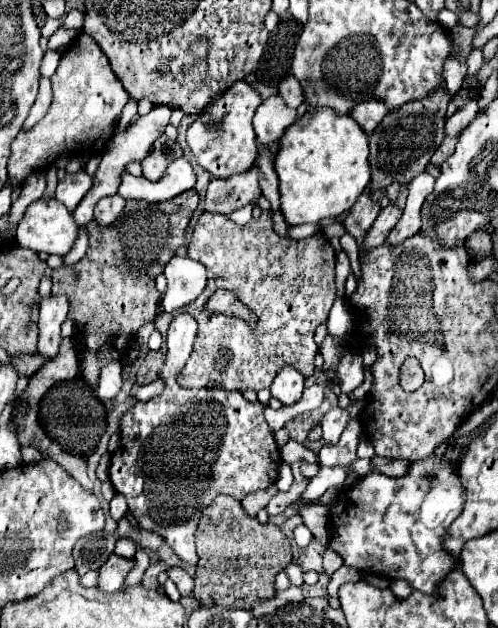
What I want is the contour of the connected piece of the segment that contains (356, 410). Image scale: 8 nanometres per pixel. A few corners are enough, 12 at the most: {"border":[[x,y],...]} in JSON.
{"border":[[366,399],[334,407],[322,419],[322,437],[336,445],[350,419],[358,419]]}

